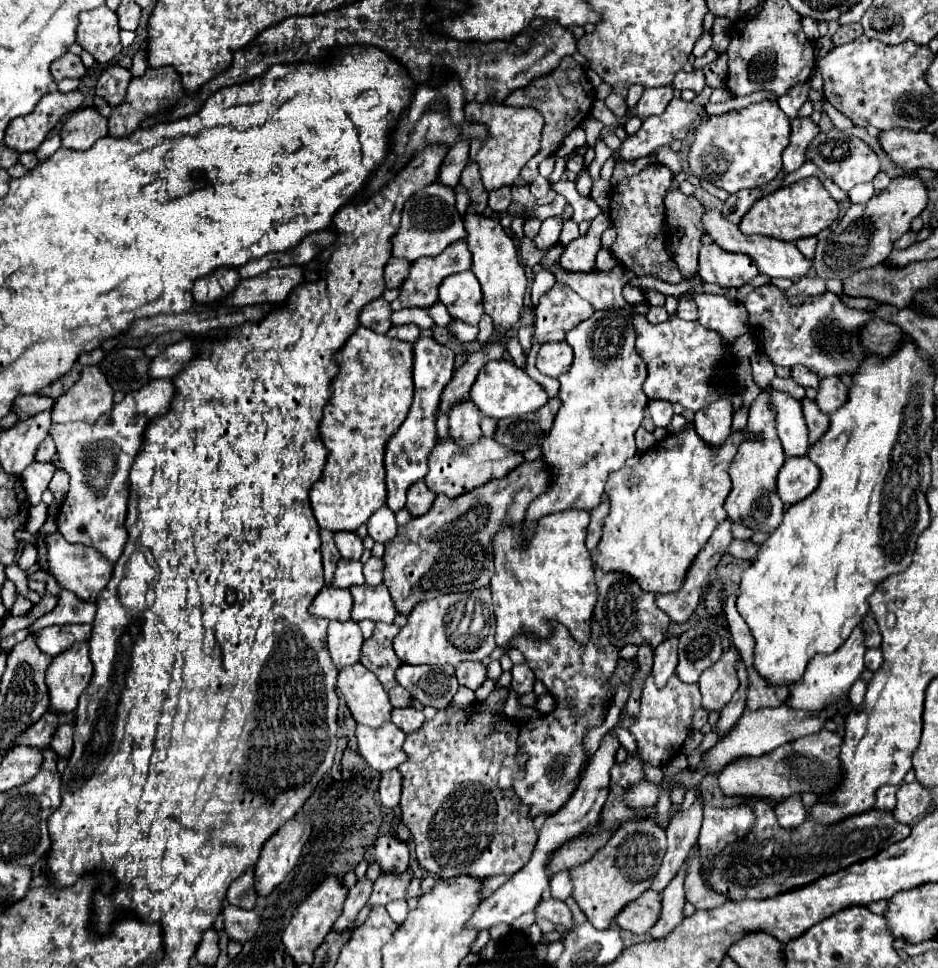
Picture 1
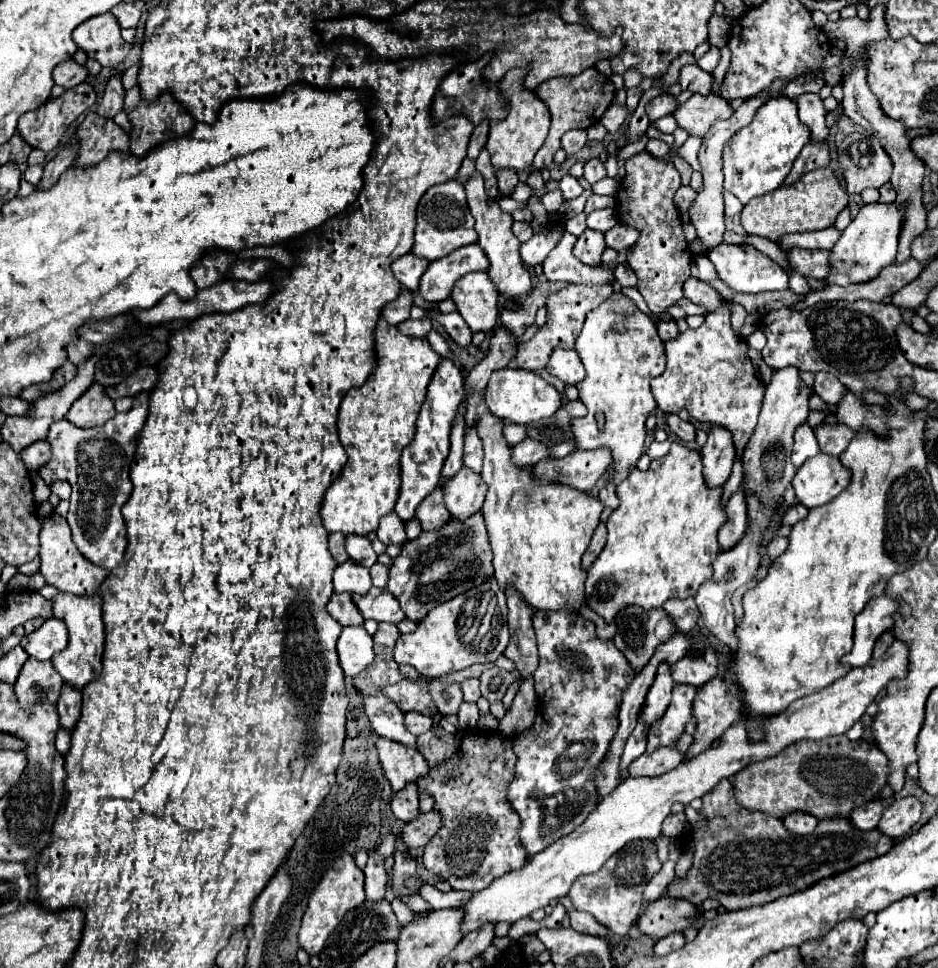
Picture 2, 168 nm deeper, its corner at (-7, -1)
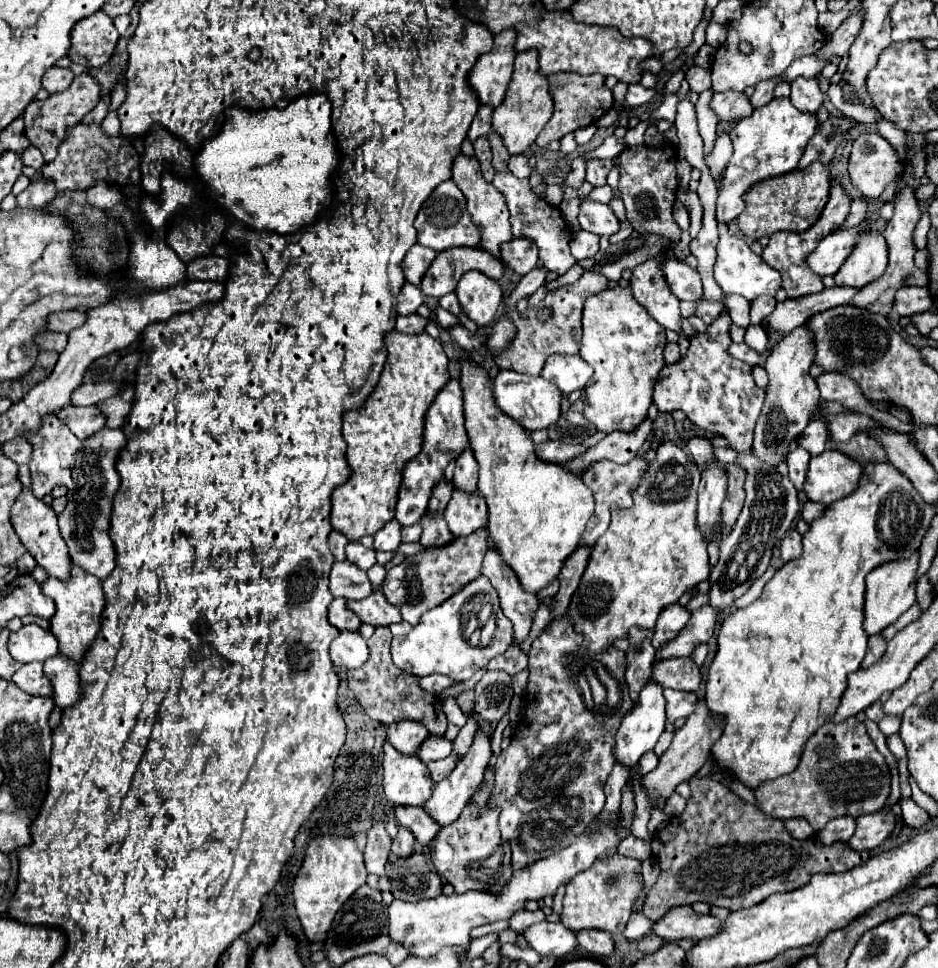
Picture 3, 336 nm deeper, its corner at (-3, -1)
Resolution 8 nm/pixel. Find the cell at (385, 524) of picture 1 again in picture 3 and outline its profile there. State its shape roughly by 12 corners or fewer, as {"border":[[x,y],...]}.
{"border":[[391,519],[375,533],[377,551],[401,545],[401,525]]}

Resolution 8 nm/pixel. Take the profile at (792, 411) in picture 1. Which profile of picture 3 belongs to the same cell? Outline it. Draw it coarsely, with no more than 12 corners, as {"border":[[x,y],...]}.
{"border":[[797,447],[787,455],[789,479],[801,491],[809,453]]}

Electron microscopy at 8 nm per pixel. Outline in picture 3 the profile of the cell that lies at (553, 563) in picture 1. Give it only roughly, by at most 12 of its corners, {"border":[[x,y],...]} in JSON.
{"border":[[461,361],[487,531],[539,593],[595,509],[583,479],[535,457]]}

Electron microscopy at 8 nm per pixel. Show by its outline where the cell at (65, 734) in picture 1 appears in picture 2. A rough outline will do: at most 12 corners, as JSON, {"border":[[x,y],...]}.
{"border":[[63,683],[61,725],[71,731],[81,715],[81,689]]}

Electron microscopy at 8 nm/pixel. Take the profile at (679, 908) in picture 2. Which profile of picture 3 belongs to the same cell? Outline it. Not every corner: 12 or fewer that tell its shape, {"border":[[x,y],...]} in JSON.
{"border":[[691,907],[669,909],[651,929],[665,941],[701,939],[719,919]]}

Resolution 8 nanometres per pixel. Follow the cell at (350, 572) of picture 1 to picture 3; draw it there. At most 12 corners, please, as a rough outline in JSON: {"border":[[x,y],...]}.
{"border":[[335,561],[333,597],[365,599],[373,593],[367,573],[351,561]]}

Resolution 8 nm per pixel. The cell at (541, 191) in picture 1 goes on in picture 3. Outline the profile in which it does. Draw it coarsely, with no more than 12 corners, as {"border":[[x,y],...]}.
{"border":[[525,155],[509,159],[509,169],[519,179],[531,177]]}

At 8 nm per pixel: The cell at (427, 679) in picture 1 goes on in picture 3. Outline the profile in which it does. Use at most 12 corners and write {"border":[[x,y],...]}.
{"border":[[453,697],[443,699],[443,713],[449,723],[463,727],[467,715]]}

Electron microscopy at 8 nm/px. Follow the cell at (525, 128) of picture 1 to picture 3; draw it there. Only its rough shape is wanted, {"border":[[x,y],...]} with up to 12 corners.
{"border":[[535,53],[515,73],[491,131],[511,155],[525,153],[551,119],[547,77]]}

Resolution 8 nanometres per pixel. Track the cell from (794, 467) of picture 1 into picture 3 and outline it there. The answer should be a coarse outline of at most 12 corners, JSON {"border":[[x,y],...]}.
{"border":[[837,449],[809,461],[803,493],[829,505],[849,495],[861,465]]}

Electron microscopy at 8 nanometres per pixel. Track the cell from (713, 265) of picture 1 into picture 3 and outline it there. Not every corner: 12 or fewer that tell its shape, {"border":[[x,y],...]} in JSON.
{"border":[[745,239],[717,245],[715,281],[749,301],[775,295],[781,275]]}

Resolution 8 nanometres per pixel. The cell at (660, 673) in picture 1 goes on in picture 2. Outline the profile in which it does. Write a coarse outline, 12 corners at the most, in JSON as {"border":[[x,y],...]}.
{"border":[[667,663],[659,665],[639,717],[649,727],[659,721],[671,701],[673,677]]}

